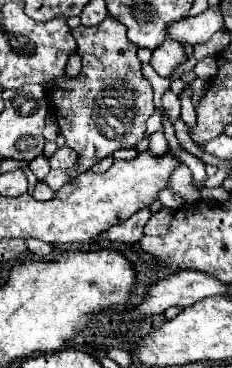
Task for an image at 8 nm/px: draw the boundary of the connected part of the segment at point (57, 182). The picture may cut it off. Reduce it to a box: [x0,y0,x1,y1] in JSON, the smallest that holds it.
[42,170,68,190]

